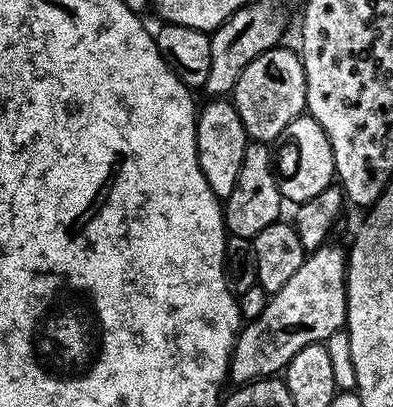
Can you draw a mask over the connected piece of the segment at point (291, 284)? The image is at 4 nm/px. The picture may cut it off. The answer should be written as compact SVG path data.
M323 245L309 252L304 265L296 269L284 289L267 298L264 312L243 324L230 355L228 377L232 383L242 385L279 374L304 346L325 342L345 328L348 255L343 248L341 251L330 246Z

